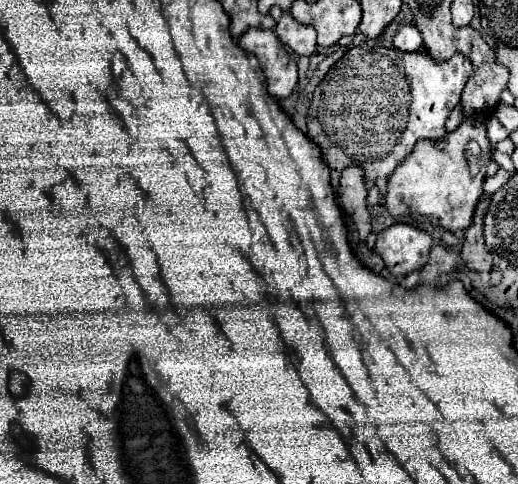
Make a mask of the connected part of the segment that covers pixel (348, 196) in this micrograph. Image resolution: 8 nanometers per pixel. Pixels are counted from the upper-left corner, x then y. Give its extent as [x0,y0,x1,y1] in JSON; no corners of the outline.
[337,167,371,241]

